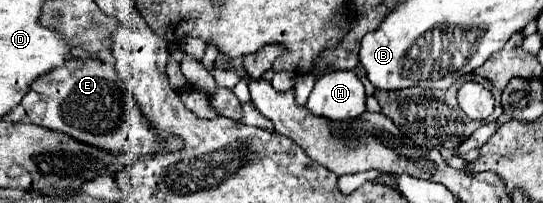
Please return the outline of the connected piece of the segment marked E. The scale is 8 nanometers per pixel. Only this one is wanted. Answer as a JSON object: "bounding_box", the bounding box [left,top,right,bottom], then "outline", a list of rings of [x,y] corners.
{"bounding_box":[20,57,182,157],"outline":[[[72,57],[66,65],[38,77],[20,105],[26,109],[30,123],[52,131],[62,131],[80,143],[90,143],[108,153],[140,157],[158,151],[176,151],[182,147],[182,141],[176,137],[160,143],[156,131],[150,123],[146,123],[136,103],[118,103],[120,89],[126,89],[126,85],[118,77],[114,65],[98,59]]]}

